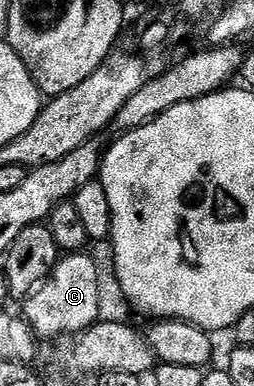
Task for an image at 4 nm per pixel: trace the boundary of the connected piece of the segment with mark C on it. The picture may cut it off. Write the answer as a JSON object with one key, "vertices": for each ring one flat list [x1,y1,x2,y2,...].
{"vertices":[[83,252,64,255,48,274,46,282,22,301,21,315,40,341,76,336,100,319,99,268,94,258,87,255]]}

